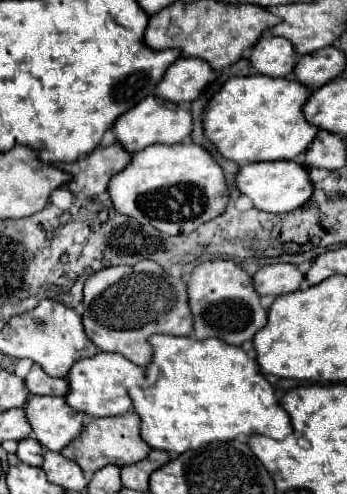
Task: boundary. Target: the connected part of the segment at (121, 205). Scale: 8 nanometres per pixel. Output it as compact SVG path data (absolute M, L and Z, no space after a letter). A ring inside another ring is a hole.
M193 142L173 144L173 146L155 144L155 146L147 146L139 152L135 152L131 158L131 164L109 180L107 192L119 214L135 218L139 224L151 224L153 228L157 228L165 234L173 234L173 236L191 234L201 224L213 220L215 216L219 216L225 210L227 200L229 200L229 192L227 192L227 184L225 184L221 166L213 160L213 156L205 148L201 148Z

